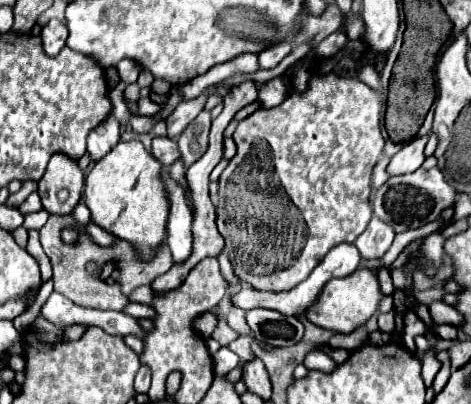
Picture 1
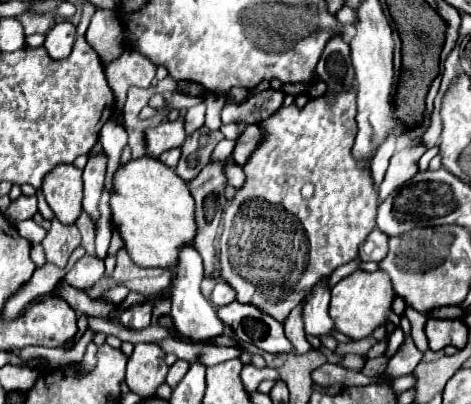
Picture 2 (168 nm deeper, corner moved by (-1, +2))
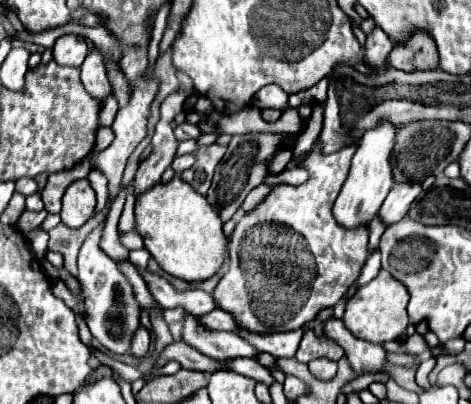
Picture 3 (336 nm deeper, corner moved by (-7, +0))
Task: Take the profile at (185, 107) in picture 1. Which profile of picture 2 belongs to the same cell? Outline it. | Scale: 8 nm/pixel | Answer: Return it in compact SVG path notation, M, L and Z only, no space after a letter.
M181 117L175 119L175 121L159 123L157 127L151 127L151 129L145 131L147 153L151 157L159 157L163 151L167 151L171 147L181 147L185 137L187 137L185 121Z

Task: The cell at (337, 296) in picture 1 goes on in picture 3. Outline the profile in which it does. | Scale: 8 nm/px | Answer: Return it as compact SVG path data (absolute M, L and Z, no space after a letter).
M381 269L381 273L365 287L359 287L355 297L347 303L343 323L355 337L367 339L371 343L399 341L401 337L405 337L407 325L409 325L407 301L409 301L409 293L407 293L405 285L395 281L395 277L391 277L391 273Z

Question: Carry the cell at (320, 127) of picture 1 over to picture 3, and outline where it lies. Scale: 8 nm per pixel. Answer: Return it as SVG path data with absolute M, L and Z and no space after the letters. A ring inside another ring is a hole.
M319 145L301 161L311 173L311 179L299 187L289 187L289 185L277 185L271 195L251 213L243 215L241 221L235 227L235 233L231 235L231 245L229 245L229 269L221 275L213 297L219 309L231 313L243 329L251 329L255 333L267 333L267 331L295 331L307 325L309 321L317 319L317 313L335 307L341 297L349 291L349 287L357 281L361 267L367 259L367 239L369 239L369 229L343 229L341 225L335 223L335 217L331 213L333 203L347 179L349 167L351 167L351 157L355 153L355 145L343 147L341 151L333 155L321 155ZM263 211L283 211L283 215L267 215L263 217ZM283 227L289 227L285 233ZM259 229L267 229L259 233ZM277 229L281 231L269 231ZM283 305L289 305L285 309Z

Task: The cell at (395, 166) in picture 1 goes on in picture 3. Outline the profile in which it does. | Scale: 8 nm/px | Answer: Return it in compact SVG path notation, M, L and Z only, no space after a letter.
M395 183L391 193L387 195L385 203L379 209L379 219L385 223L385 227L405 219L413 201L419 197L421 191L423 189L417 183L411 183L411 185L409 183Z

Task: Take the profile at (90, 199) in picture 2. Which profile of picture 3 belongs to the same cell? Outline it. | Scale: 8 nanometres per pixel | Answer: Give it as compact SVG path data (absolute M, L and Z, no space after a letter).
M99 225L89 239L83 243L79 251L79 289L83 299L83 315L87 321L87 327L93 335L93 339L99 341L99 345L115 355L125 355L131 349L131 337L135 335L135 329L141 327L141 311L143 307L135 299L133 285L127 281L127 277L121 273L115 261L111 261L101 249L99 239L103 233L103 225Z

